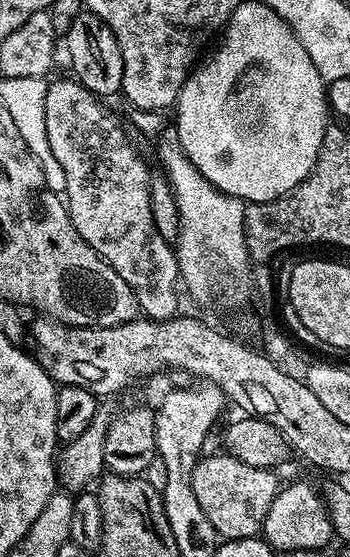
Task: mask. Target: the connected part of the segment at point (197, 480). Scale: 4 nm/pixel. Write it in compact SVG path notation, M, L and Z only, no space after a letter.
M224 453L207 455L201 457L194 467L193 487L195 498L208 521L225 541L260 536L267 509L271 509L271 501L275 501L279 490L278 472L243 465L243 461Z

